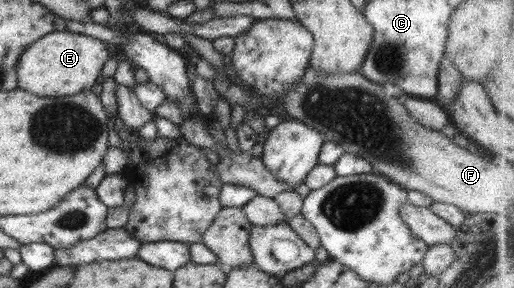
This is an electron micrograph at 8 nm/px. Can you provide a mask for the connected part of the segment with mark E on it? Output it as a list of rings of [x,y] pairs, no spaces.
[[[53,31],[23,51],[17,65],[19,89],[37,97],[64,97],[89,91],[100,84],[109,51],[103,40],[69,31]]]

